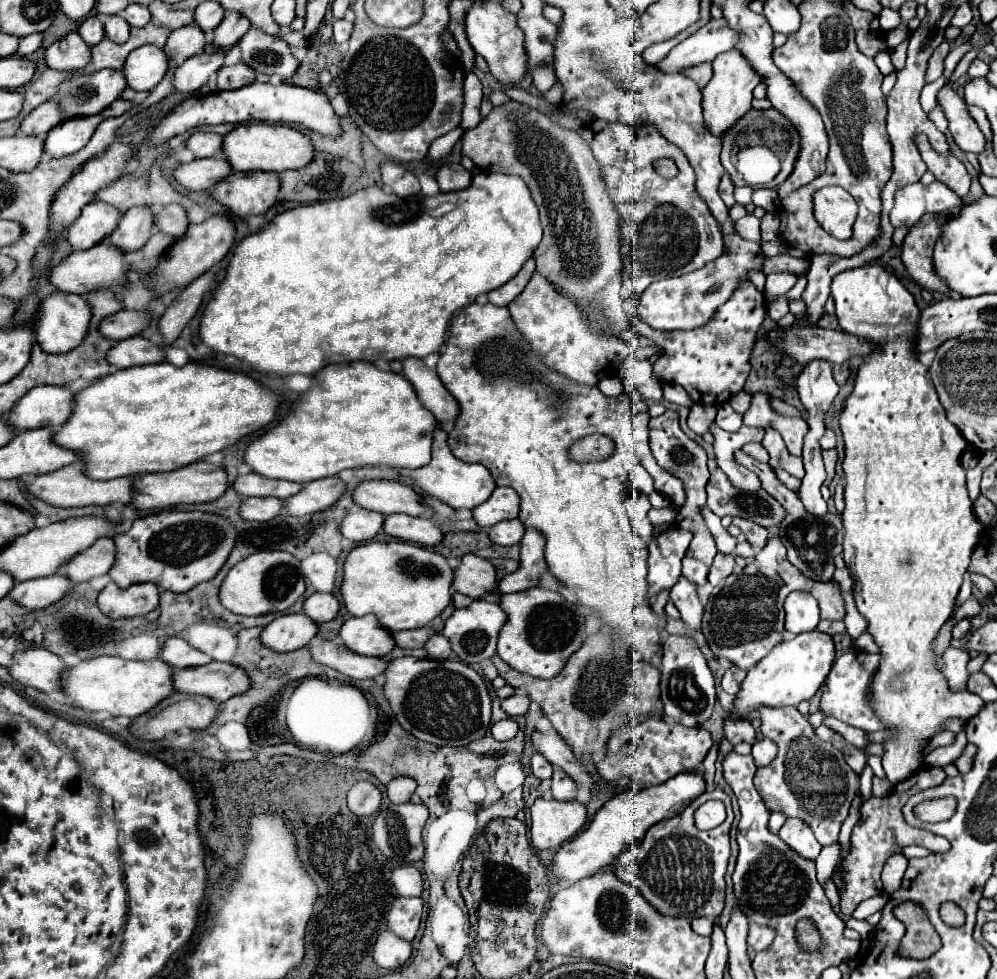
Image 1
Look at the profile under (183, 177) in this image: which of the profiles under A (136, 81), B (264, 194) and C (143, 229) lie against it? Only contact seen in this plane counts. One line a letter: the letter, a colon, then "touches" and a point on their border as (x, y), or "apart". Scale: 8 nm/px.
A: apart
B: touches (222, 179)
C: apart

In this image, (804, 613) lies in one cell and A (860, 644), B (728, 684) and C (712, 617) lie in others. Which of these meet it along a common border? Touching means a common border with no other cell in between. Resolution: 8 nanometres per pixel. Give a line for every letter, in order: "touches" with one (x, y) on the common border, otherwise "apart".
A: apart
B: apart
C: touches (785, 599)

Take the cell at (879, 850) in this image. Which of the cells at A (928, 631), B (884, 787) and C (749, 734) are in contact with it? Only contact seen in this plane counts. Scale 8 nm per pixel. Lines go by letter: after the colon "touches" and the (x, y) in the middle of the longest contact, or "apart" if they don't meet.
A: touches (910, 776)
B: touches (884, 795)
C: apart

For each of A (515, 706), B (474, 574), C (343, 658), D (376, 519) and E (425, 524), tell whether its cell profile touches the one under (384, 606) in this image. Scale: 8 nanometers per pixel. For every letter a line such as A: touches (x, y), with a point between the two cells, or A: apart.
A: apart
B: touches (452, 581)
C: apart
D: touches (364, 542)
E: touches (415, 544)

